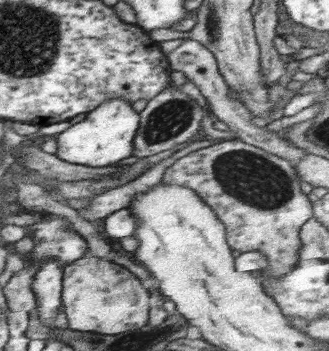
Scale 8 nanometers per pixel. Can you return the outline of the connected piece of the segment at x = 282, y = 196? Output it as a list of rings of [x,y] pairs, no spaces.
[[[235,138],[234,140],[228,140],[226,142],[217,143],[215,145],[210,145],[209,147],[203,145],[202,148],[197,148],[191,150],[183,155],[180,155],[178,162],[173,164],[165,174],[165,183],[170,183],[171,185],[185,186],[195,191],[198,191],[202,198],[205,199],[207,203],[210,203],[214,210],[217,211],[218,216],[227,224],[227,230],[229,231],[229,243],[234,248],[234,250],[240,250],[242,253],[260,251],[268,257],[269,266],[266,269],[260,270],[260,278],[262,282],[264,279],[275,279],[276,277],[284,277],[288,273],[292,272],[300,261],[299,250],[302,246],[300,230],[304,226],[305,222],[313,216],[313,204],[310,202],[308,195],[302,193],[300,189],[300,177],[294,167],[295,163],[291,162],[289,159],[280,158],[276,154],[266,152],[257,146],[251,145],[240,138]]]

